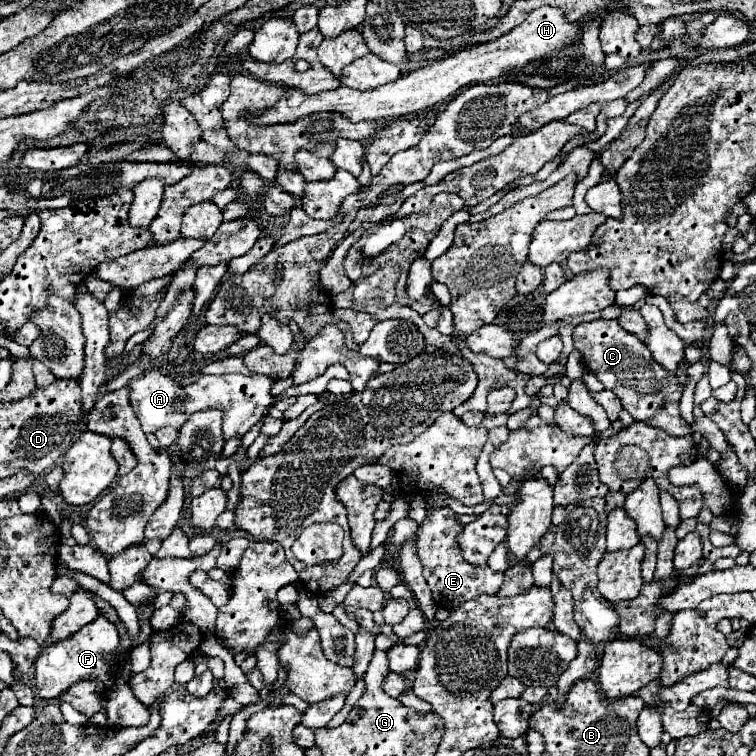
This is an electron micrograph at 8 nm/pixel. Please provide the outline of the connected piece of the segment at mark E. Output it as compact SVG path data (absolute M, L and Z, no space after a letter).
M441 508L429 514L421 522L419 538L417 538L417 554L423 564L423 576L433 592L433 600L439 608L453 610L467 600L473 600L481 594L495 594L503 584L503 574L493 572L489 566L473 566L463 560L461 550L457 546L457 534L463 526L457 524L451 508Z

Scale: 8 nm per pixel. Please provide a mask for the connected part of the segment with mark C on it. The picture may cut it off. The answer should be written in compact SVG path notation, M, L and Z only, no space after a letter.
M593 320L581 322L573 330L575 346L581 350L583 360L591 370L597 372L597 378L607 390L611 390L623 404L623 408L635 418L651 426L657 426L671 436L689 436L691 426L679 414L679 400L683 394L683 384L675 374L661 368L639 336L625 332L617 320Z

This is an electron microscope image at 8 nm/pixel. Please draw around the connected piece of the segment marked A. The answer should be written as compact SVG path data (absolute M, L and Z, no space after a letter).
M147 370L143 376L135 378L129 388L131 388L131 406L143 426L145 434L153 434L161 428L175 428L179 430L189 416L201 410L217 408L223 412L223 438L241 438L245 436L271 408L273 404L273 390L275 380L265 374L225 374L225 376L201 376L197 382L181 386L173 382L173 378Z

